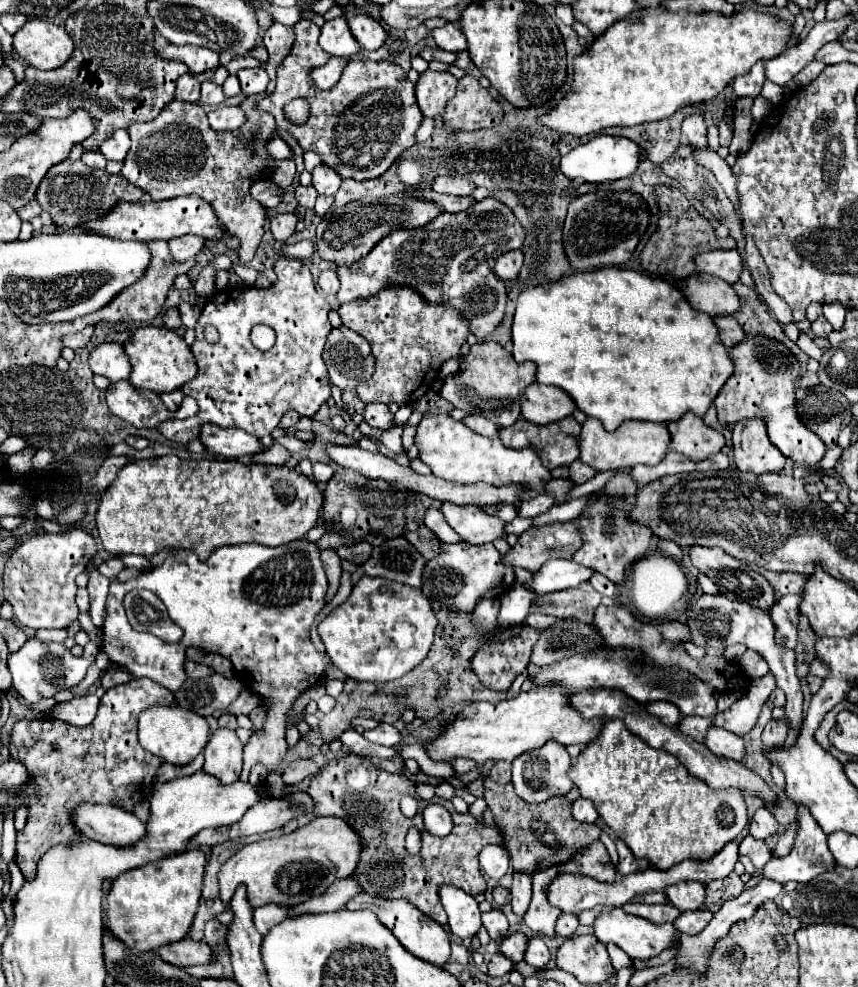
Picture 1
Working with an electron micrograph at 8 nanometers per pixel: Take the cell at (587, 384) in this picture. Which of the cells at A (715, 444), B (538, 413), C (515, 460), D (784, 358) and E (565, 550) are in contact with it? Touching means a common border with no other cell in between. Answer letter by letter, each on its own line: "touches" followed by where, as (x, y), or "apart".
A: touches (684, 414)
B: touches (559, 388)
C: apart
D: touches (728, 377)
E: apart

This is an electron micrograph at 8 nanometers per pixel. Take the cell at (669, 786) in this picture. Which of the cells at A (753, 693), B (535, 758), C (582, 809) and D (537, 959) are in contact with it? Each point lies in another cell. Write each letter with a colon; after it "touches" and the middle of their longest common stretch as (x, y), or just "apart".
A: apart
B: touches (569, 775)
C: touches (593, 803)
D: apart

